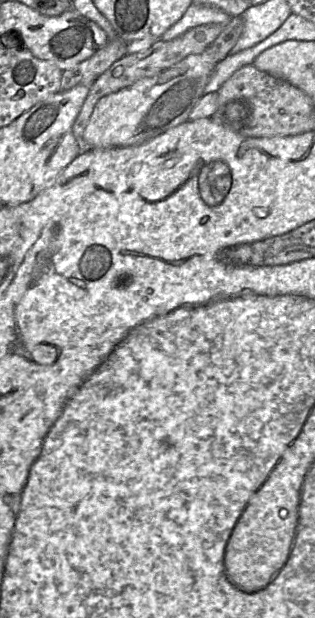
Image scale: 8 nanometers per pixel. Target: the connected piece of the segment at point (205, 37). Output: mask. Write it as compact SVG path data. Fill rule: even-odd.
M218 23L199 25L189 29L184 34L174 39L157 39L148 49L144 51L126 53L123 57L115 61L106 71L104 71L90 87L82 108L73 123L72 131L74 136L77 139L81 139L93 109L100 98L128 87L142 78L155 76L161 71L180 62L188 55L199 54L205 51L206 48L222 32L224 27L225 25Z

